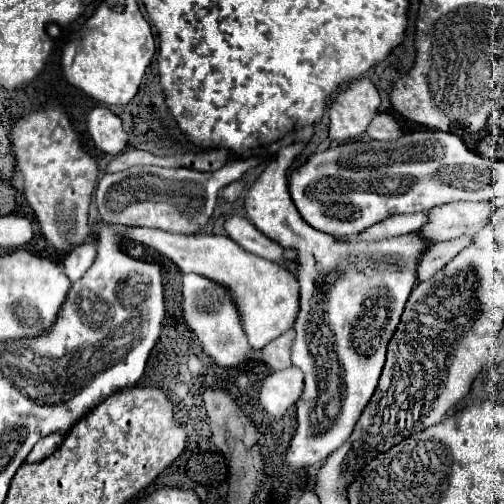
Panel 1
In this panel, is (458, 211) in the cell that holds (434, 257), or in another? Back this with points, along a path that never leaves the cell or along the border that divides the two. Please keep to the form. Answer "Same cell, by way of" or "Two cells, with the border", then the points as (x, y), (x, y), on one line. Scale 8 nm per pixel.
Two cells, with the border (432, 243), (437, 244), (437, 242), (446, 242), (447, 240), (454, 240), (455, 238), (460, 238), (462, 235), (473, 235)

